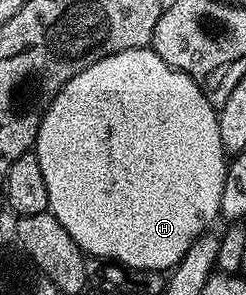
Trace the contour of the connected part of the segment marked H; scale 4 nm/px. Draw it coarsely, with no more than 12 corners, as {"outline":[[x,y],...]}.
{"outline":[[150,47],[33,152],[85,254],[170,271],[220,216],[216,106]]}

